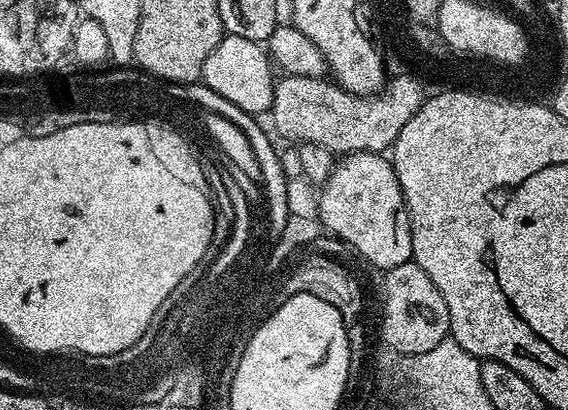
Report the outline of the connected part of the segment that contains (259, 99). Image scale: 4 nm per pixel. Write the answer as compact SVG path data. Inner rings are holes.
M225 34L216 49L206 58L202 82L214 94L222 94L226 102L234 102L242 111L249 114L267 113L274 102L274 65L268 58L263 43L250 38L238 38Z

